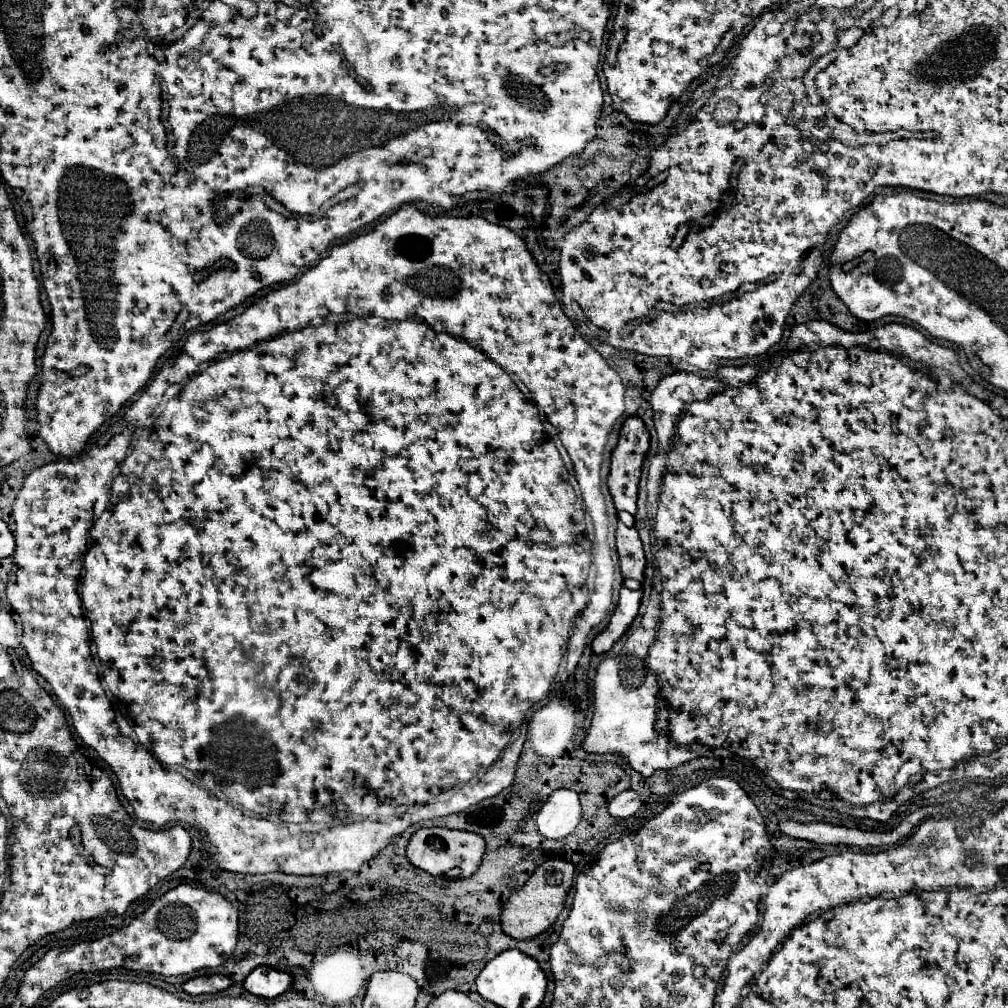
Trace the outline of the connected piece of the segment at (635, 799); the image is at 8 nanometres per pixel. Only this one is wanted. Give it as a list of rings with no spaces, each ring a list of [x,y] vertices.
[[[623,791],[609,803],[609,813],[613,817],[631,817],[637,813],[639,805],[641,805],[641,797],[635,791]]]

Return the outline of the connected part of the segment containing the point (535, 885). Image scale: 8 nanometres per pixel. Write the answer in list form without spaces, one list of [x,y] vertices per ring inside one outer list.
[[[547,859],[543,865],[539,865],[531,873],[527,883],[517,891],[513,891],[505,901],[501,911],[503,931],[515,939],[531,939],[543,933],[545,929],[549,929],[565,905],[565,897],[573,885],[574,876],[573,863],[563,859]]]

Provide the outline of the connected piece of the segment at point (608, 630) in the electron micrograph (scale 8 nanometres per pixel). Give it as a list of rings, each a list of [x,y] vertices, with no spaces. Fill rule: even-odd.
[[[621,587],[621,597],[617,603],[615,613],[611,615],[609,625],[593,639],[593,653],[605,653],[611,649],[611,645],[629,629],[629,625],[633,623],[633,619],[639,613],[639,603],[641,603],[643,591],[637,589],[627,589]]]

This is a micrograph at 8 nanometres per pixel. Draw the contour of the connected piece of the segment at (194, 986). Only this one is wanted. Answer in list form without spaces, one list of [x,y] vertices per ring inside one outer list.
[[[201,975],[193,977],[183,983],[183,989],[189,995],[205,995],[205,993],[217,993],[231,985],[231,979],[225,975]]]

